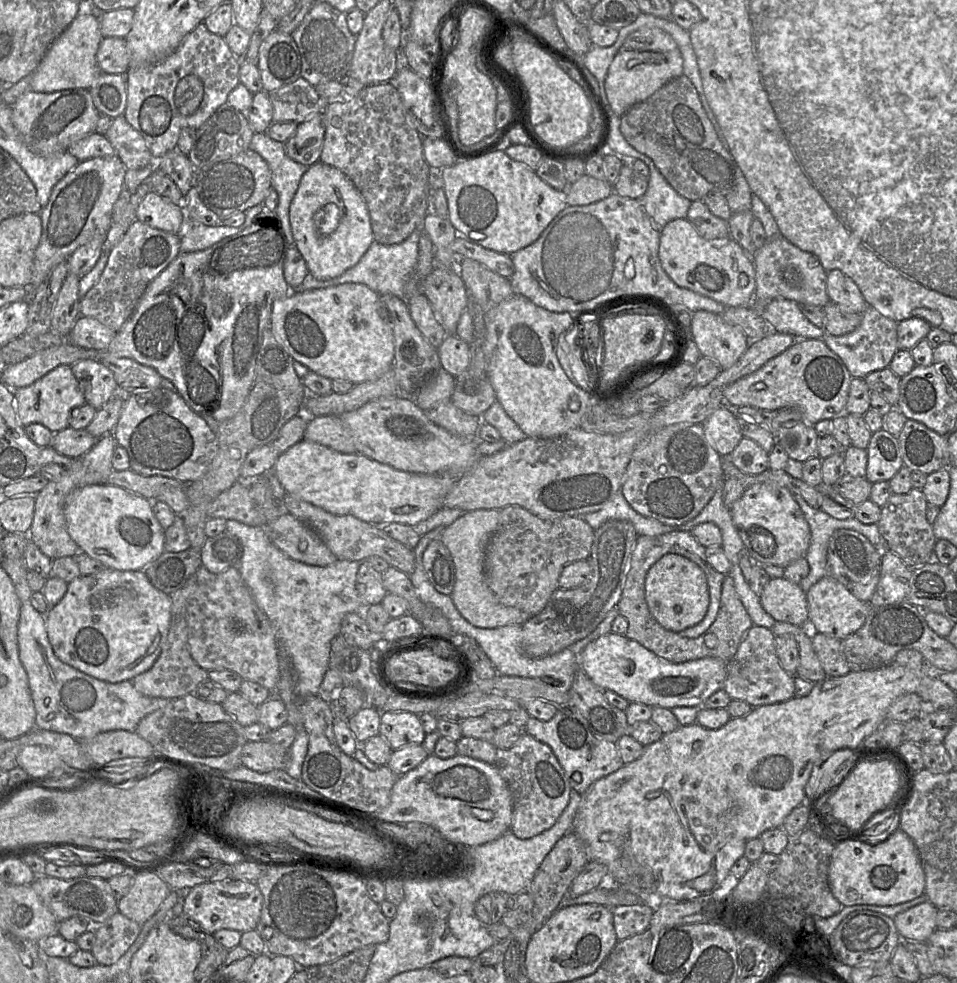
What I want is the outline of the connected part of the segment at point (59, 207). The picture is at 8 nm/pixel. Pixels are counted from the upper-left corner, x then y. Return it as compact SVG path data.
M117 155L90 158L79 161L74 169L66 173L55 184L47 204L39 212L42 222L42 233L35 251L32 279L26 288L28 291L27 300L29 300L30 294L47 278L53 268L62 261L67 260L78 247L88 243L96 236L106 235L112 223L113 206L124 189L125 173L126 168Z

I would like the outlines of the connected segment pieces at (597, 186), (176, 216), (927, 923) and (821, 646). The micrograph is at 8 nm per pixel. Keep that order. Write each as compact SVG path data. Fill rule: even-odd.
M585 174L575 183L568 185L567 204L569 206L589 205L609 197L613 192L613 186L606 180L598 180Z
M149 192L139 203L136 219L140 222L175 235L182 232L182 223L186 217L182 205L164 199L155 192Z
M929 901L897 914L893 921L901 939L926 942L936 930L938 909Z
M812 633L812 646L826 676L844 676L851 671L840 639L823 633Z

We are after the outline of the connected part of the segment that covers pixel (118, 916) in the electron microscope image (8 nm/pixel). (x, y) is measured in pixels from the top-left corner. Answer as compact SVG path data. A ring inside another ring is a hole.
M119 911L103 923L94 925L95 943L91 952L97 964L116 963L136 940L141 928L142 925Z

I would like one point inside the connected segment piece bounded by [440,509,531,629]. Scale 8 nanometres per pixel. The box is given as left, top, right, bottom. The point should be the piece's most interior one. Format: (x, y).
(466, 538)

